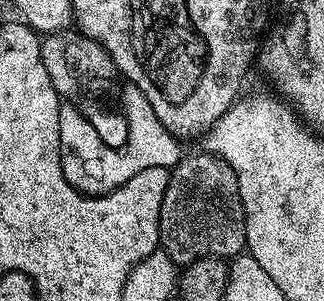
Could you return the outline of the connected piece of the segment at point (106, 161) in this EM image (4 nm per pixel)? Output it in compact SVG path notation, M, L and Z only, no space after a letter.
M123 83L122 108L128 126L128 138L122 148L104 146L94 124L74 108L59 107L60 114L60 162L64 178L74 189L88 196L104 196L114 192L128 178L136 178L140 170L149 168L171 169L184 155L183 145L156 118L148 98L132 83Z

